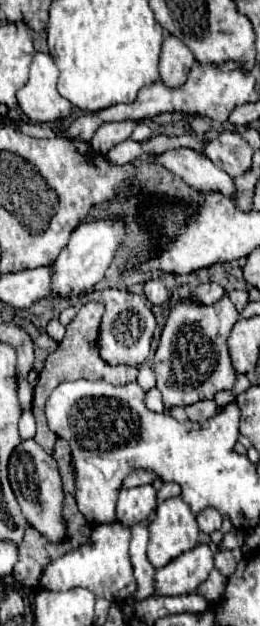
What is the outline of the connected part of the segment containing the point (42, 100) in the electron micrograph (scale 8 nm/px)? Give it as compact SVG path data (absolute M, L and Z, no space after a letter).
M37 53L33 57L33 63L31 63L29 83L23 89L19 89L19 93L17 93L19 107L31 121L53 123L53 121L59 121L59 119L67 119L73 113L73 105L57 93L57 87L55 87L57 77L59 77L59 69L57 69L53 57L47 55L47 53Z

